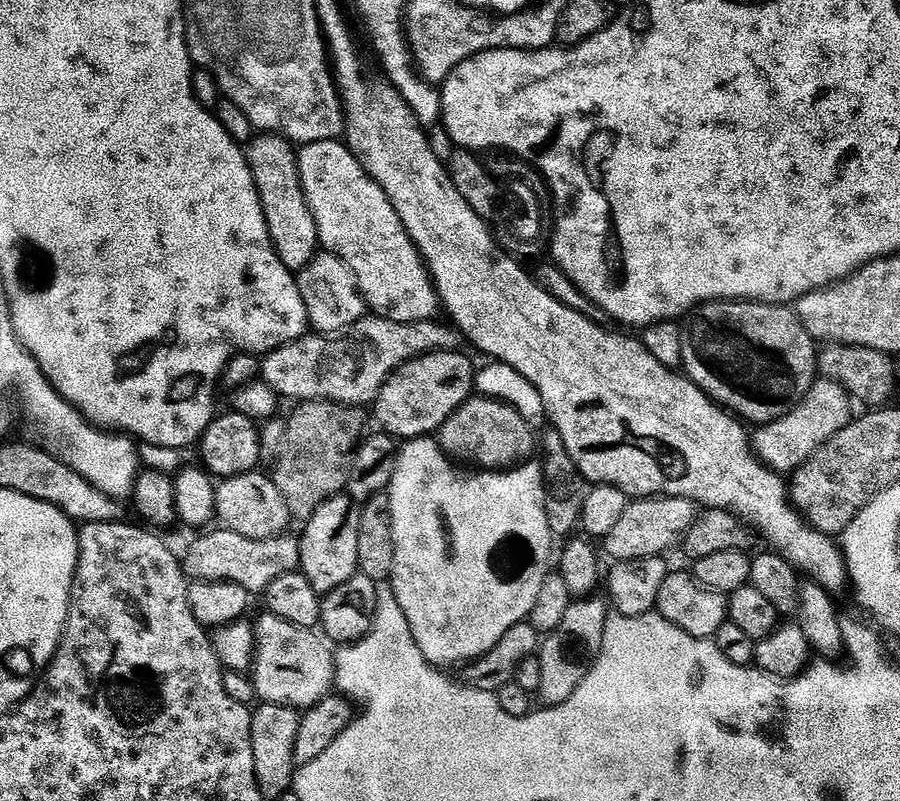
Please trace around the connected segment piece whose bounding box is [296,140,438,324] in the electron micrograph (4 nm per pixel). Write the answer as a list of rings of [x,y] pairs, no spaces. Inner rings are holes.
[[[327,140],[303,145],[296,157],[296,171],[304,201],[316,223],[316,235],[323,251],[333,252],[335,256],[342,258],[342,262],[346,262],[346,266],[350,266],[371,315],[407,324],[433,319],[437,315],[436,308],[438,312],[438,297],[420,258],[420,252],[408,237],[390,198],[386,198],[386,194],[368,177],[347,143]]]

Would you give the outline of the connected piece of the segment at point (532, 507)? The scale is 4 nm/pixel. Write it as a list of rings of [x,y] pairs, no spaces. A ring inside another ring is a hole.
[[[432,438],[409,440],[399,445],[396,454],[394,474],[386,489],[388,501],[388,518],[392,522],[392,542],[390,545],[390,581],[392,580],[391,599],[406,618],[408,629],[412,632],[412,643],[424,655],[424,659],[433,666],[444,664],[467,665],[469,662],[485,656],[498,642],[502,642],[502,634],[510,630],[510,626],[527,621],[532,612],[534,602],[538,598],[538,590],[542,590],[542,582],[550,574],[548,559],[553,559],[552,543],[554,537],[546,522],[544,510],[544,479],[540,473],[540,464],[524,462],[507,472],[485,472],[483,470],[461,470],[441,451],[437,441]]]

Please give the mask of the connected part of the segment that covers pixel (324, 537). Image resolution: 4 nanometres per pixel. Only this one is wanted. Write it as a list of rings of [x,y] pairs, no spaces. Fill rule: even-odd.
[[[332,496],[303,525],[304,533],[299,533],[300,567],[310,586],[321,594],[342,586],[351,576],[357,575],[358,536],[354,520],[354,501],[351,496]]]

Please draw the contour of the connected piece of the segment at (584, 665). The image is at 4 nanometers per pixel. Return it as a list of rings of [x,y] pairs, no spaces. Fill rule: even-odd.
[[[596,594],[587,598],[576,598],[568,605],[568,609],[562,614],[562,620],[553,632],[547,633],[543,637],[538,649],[538,659],[540,661],[540,690],[538,700],[541,705],[551,706],[561,704],[570,698],[586,678],[589,668],[592,667],[596,653],[602,646],[604,637],[604,627],[610,615],[610,608],[603,599],[596,597]]]

